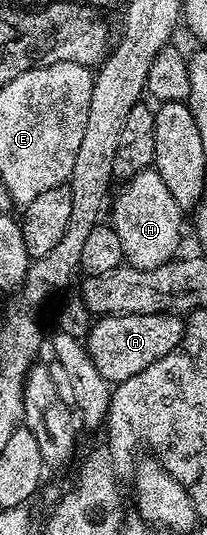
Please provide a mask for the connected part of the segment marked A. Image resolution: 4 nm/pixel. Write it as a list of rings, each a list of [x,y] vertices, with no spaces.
[[[107,314],[99,317],[90,327],[90,333],[84,339],[86,351],[90,353],[91,360],[96,364],[100,376],[104,376],[107,382],[117,384],[136,376],[136,372],[144,372],[148,364],[160,360],[160,356],[168,356],[180,345],[186,335],[186,323],[176,314]]]

